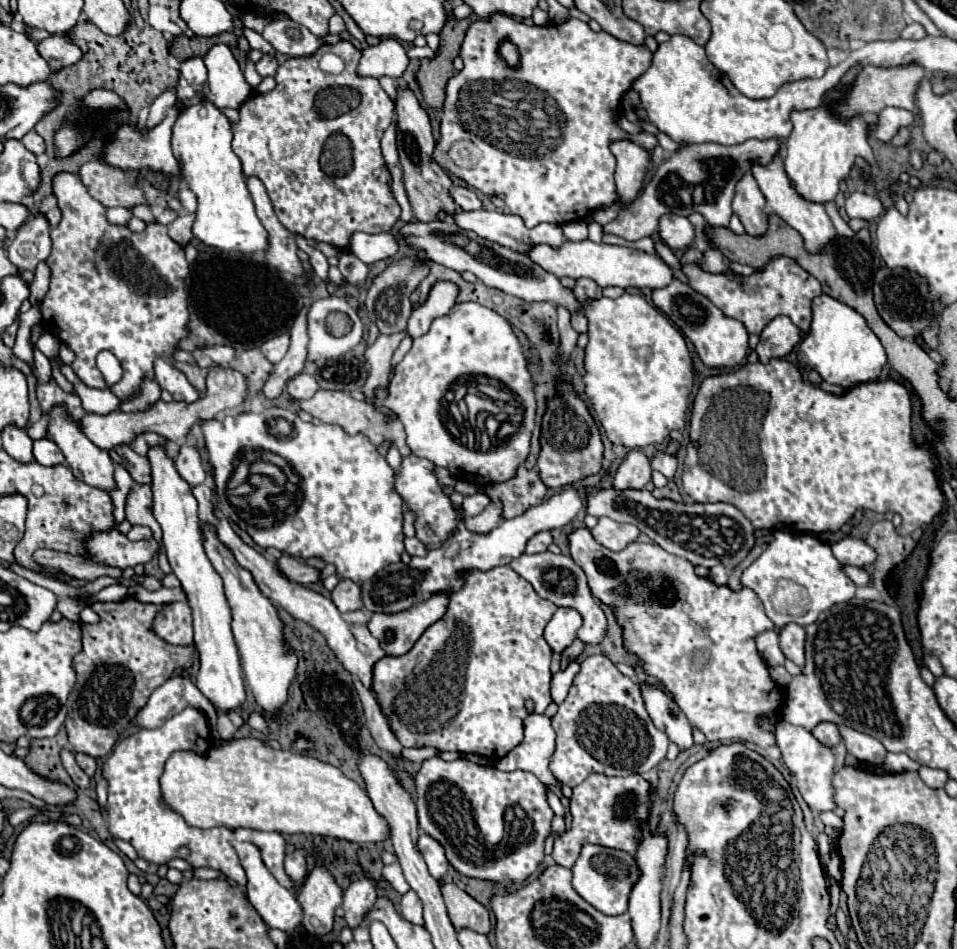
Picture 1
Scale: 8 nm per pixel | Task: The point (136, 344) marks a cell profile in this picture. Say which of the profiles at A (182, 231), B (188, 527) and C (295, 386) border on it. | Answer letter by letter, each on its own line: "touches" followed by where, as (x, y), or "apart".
A: touches (171, 237)
B: apart
C: apart

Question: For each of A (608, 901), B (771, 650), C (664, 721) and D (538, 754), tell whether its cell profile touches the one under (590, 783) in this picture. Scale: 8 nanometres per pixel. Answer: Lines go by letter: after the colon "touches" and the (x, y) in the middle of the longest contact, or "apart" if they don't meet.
A: touches (601, 845)
B: apart
C: apart
D: apart

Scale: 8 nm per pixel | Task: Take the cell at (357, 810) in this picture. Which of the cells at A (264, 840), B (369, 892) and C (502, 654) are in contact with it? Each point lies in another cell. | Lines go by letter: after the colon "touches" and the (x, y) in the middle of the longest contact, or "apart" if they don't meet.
A: touches (270, 830)
B: apart
C: apart

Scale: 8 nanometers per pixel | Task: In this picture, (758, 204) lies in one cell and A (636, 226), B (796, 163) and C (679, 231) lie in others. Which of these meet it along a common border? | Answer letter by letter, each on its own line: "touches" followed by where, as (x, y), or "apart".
A: touches (736, 190)
B: apart
C: apart

